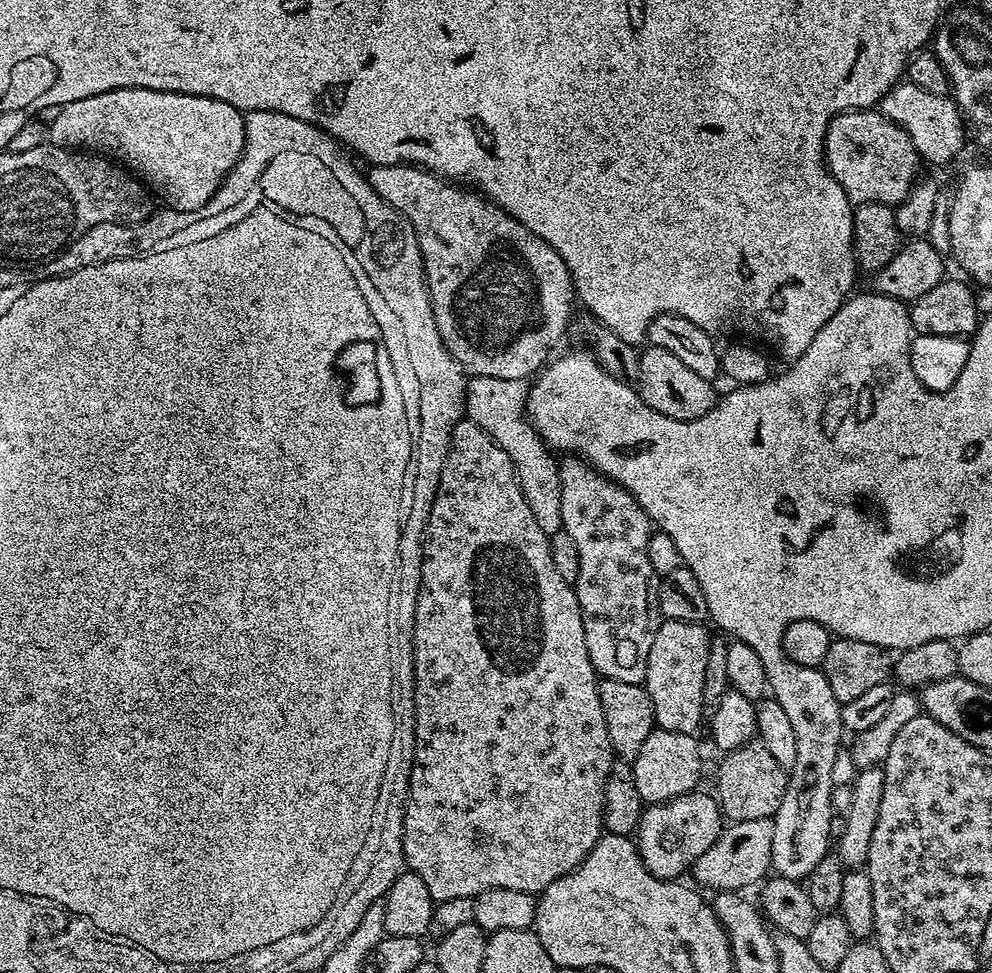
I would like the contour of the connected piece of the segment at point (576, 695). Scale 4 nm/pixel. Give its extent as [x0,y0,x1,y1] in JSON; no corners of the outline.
[404,420,614,901]

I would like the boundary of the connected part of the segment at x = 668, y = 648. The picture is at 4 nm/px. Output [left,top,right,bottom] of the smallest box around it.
[643,620,710,733]

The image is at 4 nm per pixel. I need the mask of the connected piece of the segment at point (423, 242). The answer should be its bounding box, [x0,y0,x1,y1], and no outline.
[366,164,574,381]

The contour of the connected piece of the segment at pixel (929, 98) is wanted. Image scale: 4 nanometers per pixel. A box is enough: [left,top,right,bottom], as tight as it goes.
[878,82,966,164]

